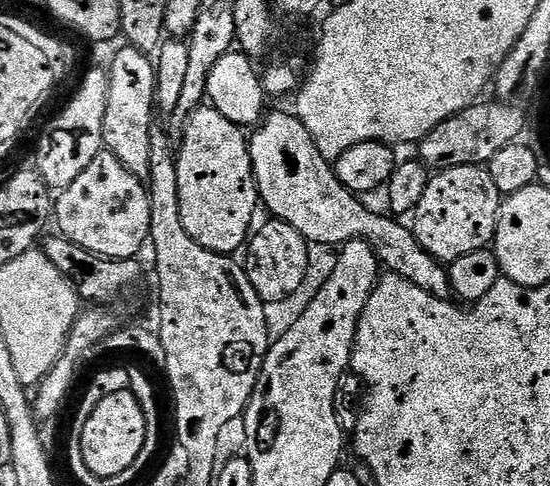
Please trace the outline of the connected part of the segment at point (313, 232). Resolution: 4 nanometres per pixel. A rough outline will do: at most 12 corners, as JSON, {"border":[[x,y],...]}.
{"border":[[270,110],[248,140],[264,210],[313,245],[364,239],[386,272],[450,298],[412,226],[341,184],[307,125]]}

